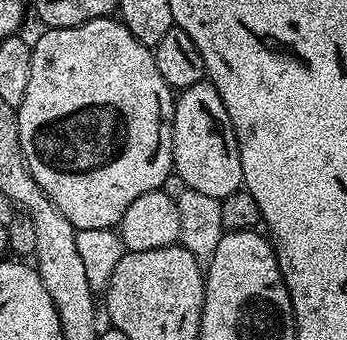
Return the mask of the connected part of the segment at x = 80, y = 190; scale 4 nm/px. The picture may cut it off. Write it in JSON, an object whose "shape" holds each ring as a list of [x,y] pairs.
{"shape":[[[111,17],[93,19],[81,27],[72,29],[47,29],[34,42],[29,67],[29,87],[25,87],[25,99],[17,106],[19,118],[19,142],[25,163],[33,175],[33,179],[45,191],[45,195],[69,219],[76,230],[81,229],[115,229],[119,225],[129,205],[138,196],[146,192],[160,190],[163,182],[173,166],[173,115],[175,114],[175,97],[170,85],[161,79],[161,71],[157,71],[154,52],[148,46],[137,43],[133,35],[123,26],[122,21]]]}

